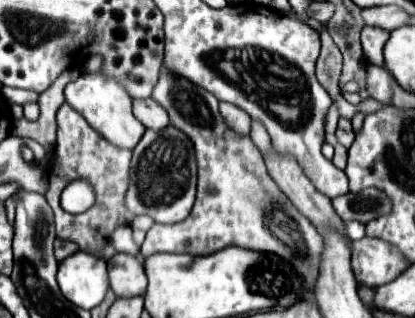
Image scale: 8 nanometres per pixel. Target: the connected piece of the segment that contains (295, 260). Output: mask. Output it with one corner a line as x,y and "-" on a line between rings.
162,64
152,98
168,112
172,126
182,130
194,144
198,164
198,192
190,216
180,224
154,224
146,232
142,256
156,252
188,252
194,256
214,254
226,246
268,250
288,258
308,282
316,280
320,262
320,234
314,224
284,196
270,178
258,146
248,134
236,134
218,110
218,98
186,78
178,78

